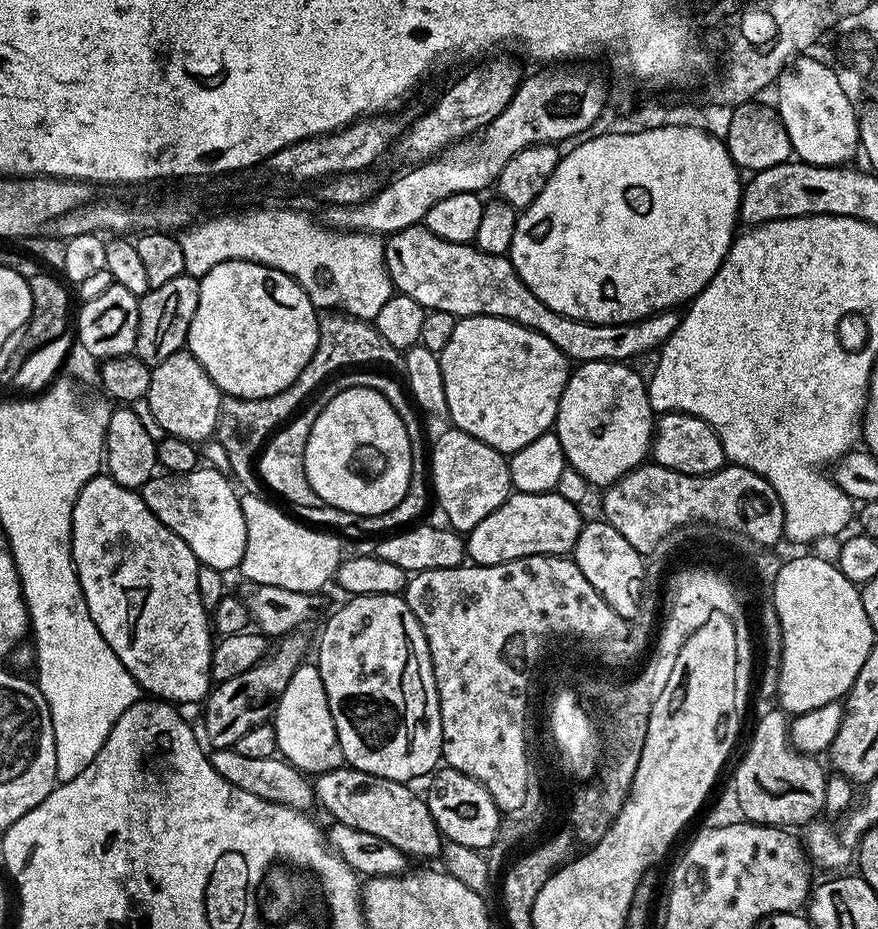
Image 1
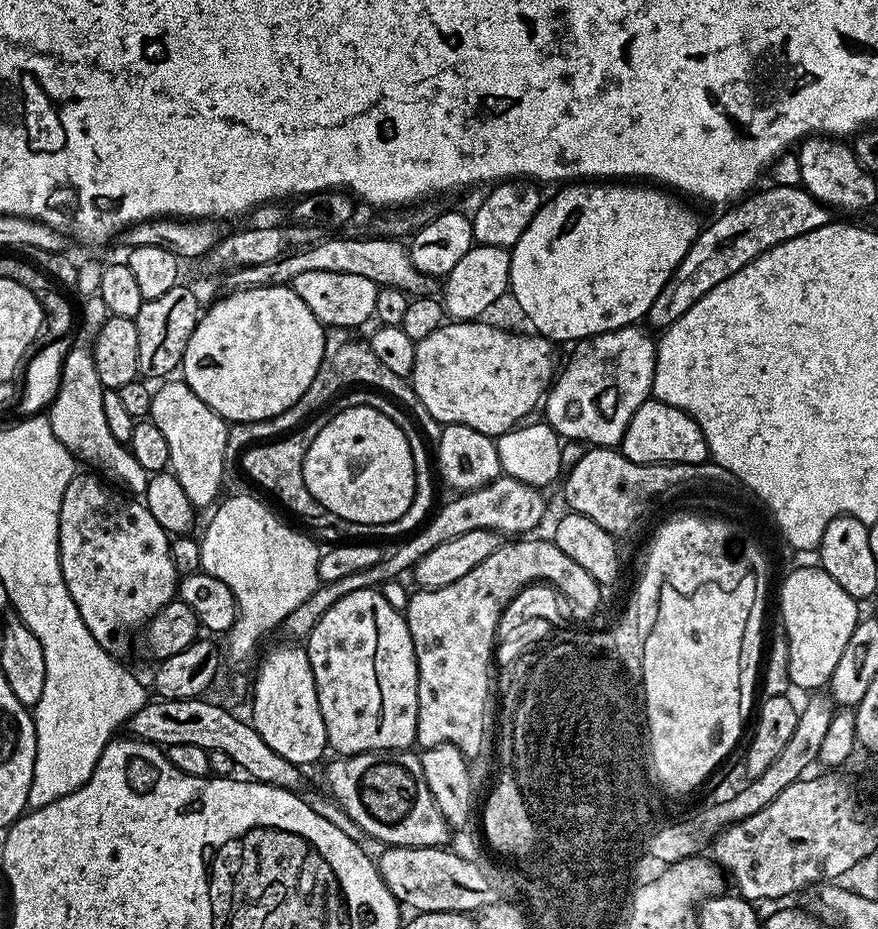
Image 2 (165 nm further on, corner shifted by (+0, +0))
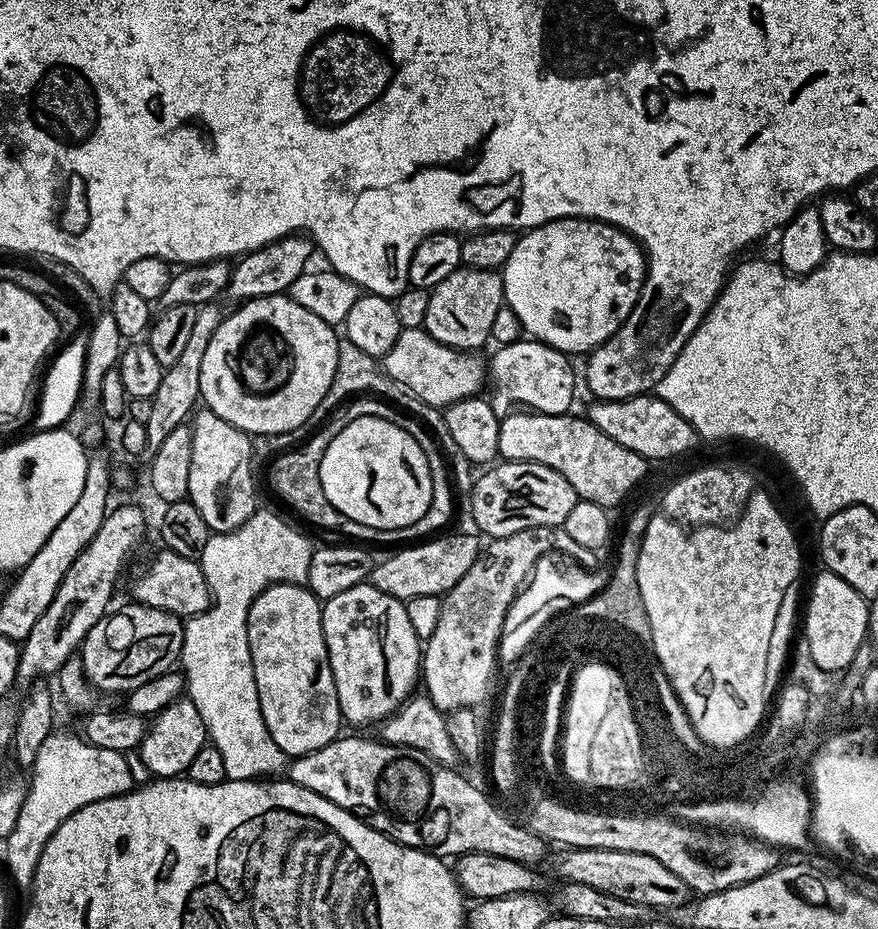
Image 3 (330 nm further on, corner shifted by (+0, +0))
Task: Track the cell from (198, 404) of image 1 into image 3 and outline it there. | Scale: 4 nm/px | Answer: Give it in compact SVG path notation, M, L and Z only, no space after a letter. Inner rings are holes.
M206 406L191 417L190 427L192 465L188 499L194 506L198 506L198 514L206 518L206 526L212 532L229 532L242 526L246 518L258 511L256 480L252 477L253 437L238 426L226 422L226 418L218 418L218 414L214 414Z

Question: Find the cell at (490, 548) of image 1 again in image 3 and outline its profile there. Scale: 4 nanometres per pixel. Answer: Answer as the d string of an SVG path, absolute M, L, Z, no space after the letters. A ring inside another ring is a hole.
M456 532L453 536L440 534L411 546L401 547L393 556L380 560L372 570L370 582L378 590L390 594L394 598L407 602L415 596L443 597L474 566L474 562L482 550L481 541L467 536L464 532Z

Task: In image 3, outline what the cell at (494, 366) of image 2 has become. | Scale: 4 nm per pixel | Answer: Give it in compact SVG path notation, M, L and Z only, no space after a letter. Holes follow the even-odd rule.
M405 328L400 333L398 342L390 346L390 350L382 357L382 367L390 378L402 382L402 386L410 386L422 402L438 409L477 395L480 387L486 384L486 364L480 361L475 351L461 352L434 339L423 328Z

